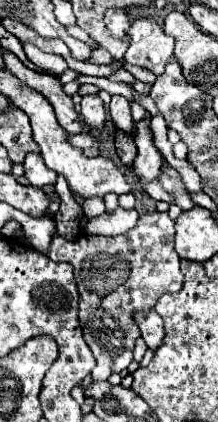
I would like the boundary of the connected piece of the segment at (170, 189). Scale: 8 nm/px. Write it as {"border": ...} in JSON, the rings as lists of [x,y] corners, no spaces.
{"border":[[[164,160],[164,164],[166,164],[166,168],[162,168],[162,172],[158,176],[162,188],[174,198],[174,204],[178,204],[182,210],[194,208],[196,204],[194,204],[194,200],[190,200],[190,192],[186,190],[186,186],[184,186],[182,176],[178,174],[178,170],[172,168],[166,160]]]}

